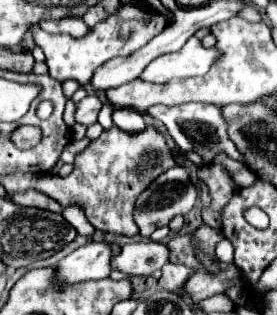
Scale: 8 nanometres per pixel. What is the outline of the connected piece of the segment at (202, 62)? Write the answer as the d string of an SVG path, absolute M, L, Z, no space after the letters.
M192 36L182 46L182 50L152 60L140 74L140 78L164 84L172 78L180 78L182 74L206 74L218 58L220 52L216 48L204 48L202 42L196 36Z

